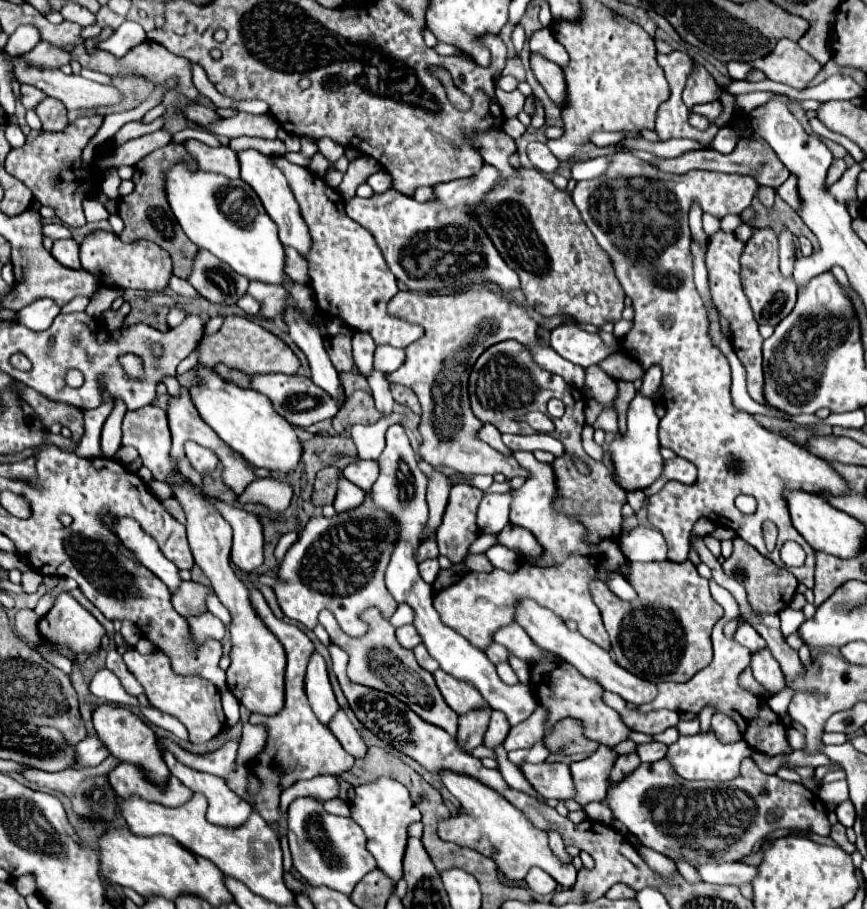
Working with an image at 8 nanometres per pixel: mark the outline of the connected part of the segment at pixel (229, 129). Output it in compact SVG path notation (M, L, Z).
M240 112L232 118L212 122L204 128L210 130L212 134L216 134L216 136L224 136L228 140L240 138L240 136L256 136L256 138L274 140L276 130L278 130L278 122L272 120L270 116L254 116L254 114Z

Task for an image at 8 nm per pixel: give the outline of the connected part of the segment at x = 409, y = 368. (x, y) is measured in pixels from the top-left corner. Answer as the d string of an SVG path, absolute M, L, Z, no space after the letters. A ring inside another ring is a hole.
M488 284L472 286L470 290L458 292L458 294L420 294L420 292L412 292L412 290L398 292L398 294L406 294L408 314L424 314L424 336L406 348L404 364L396 372L388 374L390 382L398 382L402 386L412 388L422 404L422 422L420 422L418 430L420 430L424 442L420 444L420 450L418 450L420 460L432 464L437 471L444 473L449 478L456 472L460 472L460 474L490 474L490 476L504 474L508 480L514 476L528 478L528 470L522 468L520 464L516 464L516 460L512 456L504 456L498 450L490 448L488 444L484 444L476 438L476 432L480 430L482 424L472 414L470 400L468 400L468 376L470 376L474 362L480 358L480 354L484 350L490 348L490 344L498 344L504 340L516 340L532 352L532 358L536 360L536 364L540 364L540 368L562 376L568 384L572 384L576 388L584 386L584 368L564 360L550 346L540 344L538 336L536 336L538 324L528 316L528 312L514 300L508 300L500 290L492 290Z

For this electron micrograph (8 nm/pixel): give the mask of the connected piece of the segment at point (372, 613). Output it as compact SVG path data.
M368 608L368 612L364 612L360 618L368 624L368 632L364 636L352 638L340 630L340 626L336 624L336 618L328 610L320 612L320 624L330 634L330 640L334 644L338 644L340 648L344 648L350 656L348 678L356 684L376 688L376 690L382 690L382 692L388 692L388 694L400 698L400 702L408 704L412 708L412 712L420 714L422 720L436 724L436 726L444 728L448 734L456 737L458 714L452 712L452 708L448 708L448 704L444 704L444 698L440 696L440 690L436 688L432 674L426 672L422 666L418 666L414 652L400 646L400 642L394 636L396 628L380 614L378 608Z

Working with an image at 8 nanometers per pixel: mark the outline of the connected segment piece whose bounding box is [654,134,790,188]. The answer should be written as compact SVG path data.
M756 134L752 138L738 140L734 152L730 152L730 154L720 154L716 150L694 150L694 152L686 152L682 156L678 156L678 158L658 158L658 162L654 166L658 170L670 172L670 174L684 174L690 170L714 170L714 172L746 174L746 176L752 174L752 178L756 178L756 182L760 186L770 186L770 188L778 188L790 176L790 172L780 164L780 160L772 152L772 148L768 148L768 142L760 140L760 136L756 136Z

